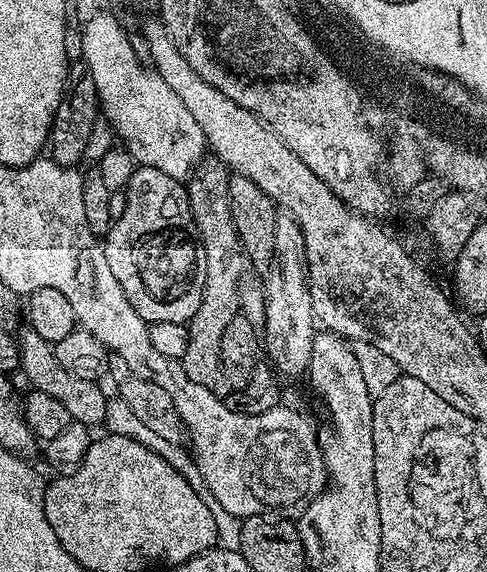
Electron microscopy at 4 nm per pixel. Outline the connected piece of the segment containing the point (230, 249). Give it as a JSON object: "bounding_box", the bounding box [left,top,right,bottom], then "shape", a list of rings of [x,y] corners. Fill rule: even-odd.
{"bounding_box":[182,158,246,398],"shape":[[[205,158],[196,165],[187,181],[188,201],[190,210],[194,218],[194,226],[198,230],[198,238],[202,242],[202,250],[206,254],[206,282],[202,286],[202,302],[194,314],[194,318],[188,321],[188,345],[182,357],[182,363],[186,374],[193,382],[198,382],[198,386],[206,386],[215,396],[227,398],[233,395],[232,385],[226,382],[222,374],[222,358],[220,357],[220,347],[222,346],[222,334],[226,332],[226,326],[234,322],[234,318],[240,312],[240,289],[246,269],[246,257],[243,248],[240,247],[240,235],[236,233],[234,218],[232,217],[232,203],[228,193],[228,177],[230,170],[215,158]]]}

